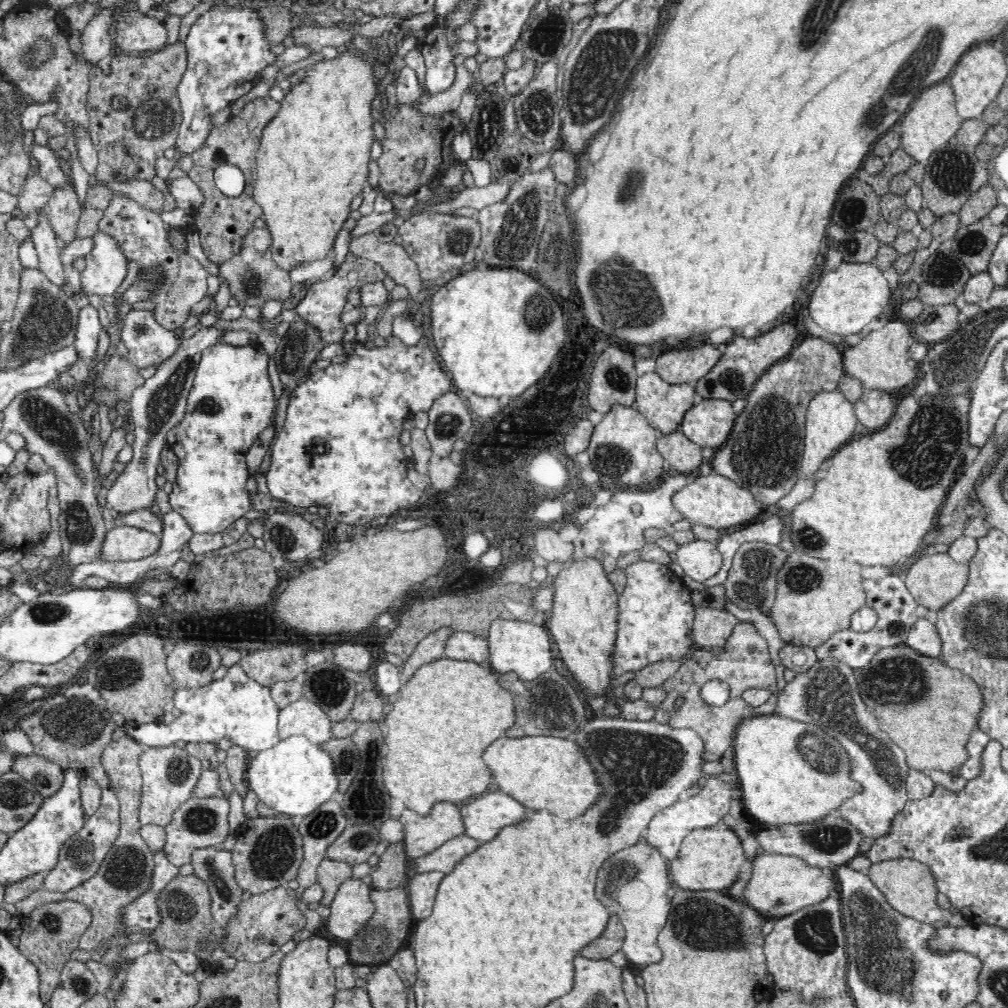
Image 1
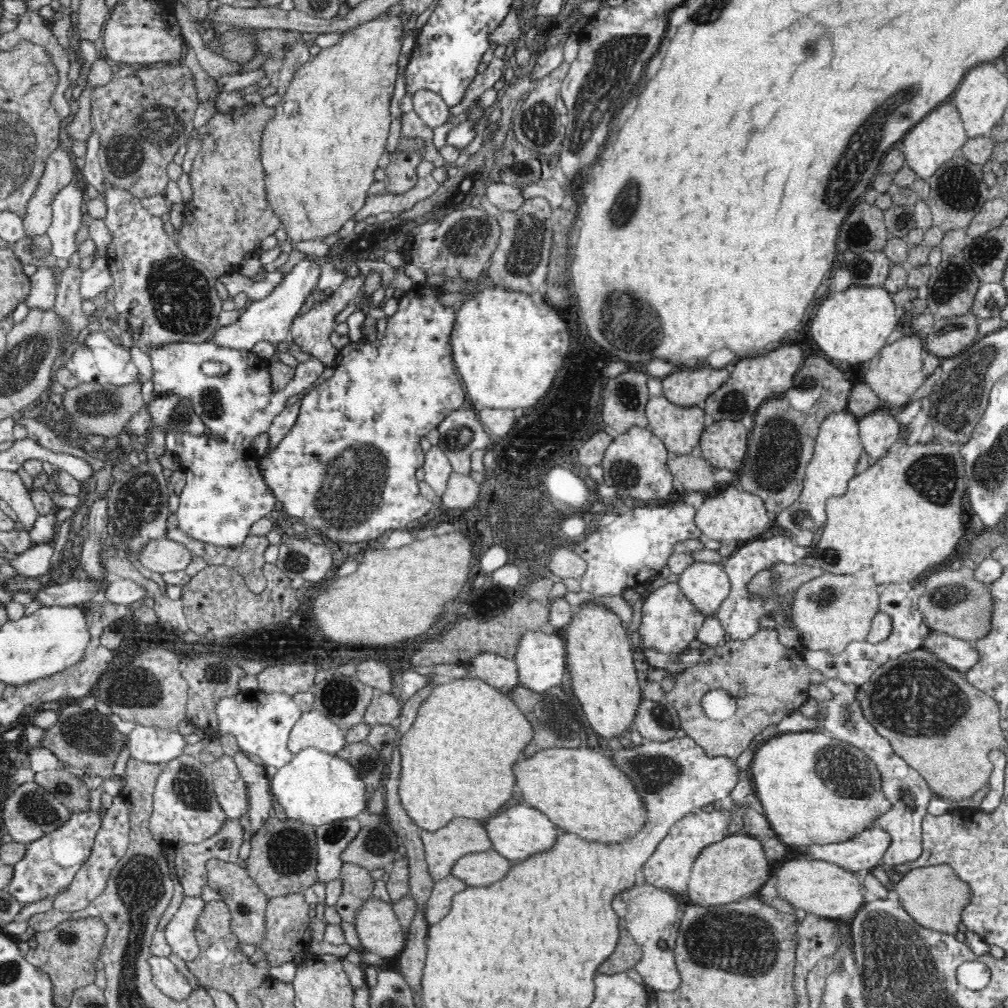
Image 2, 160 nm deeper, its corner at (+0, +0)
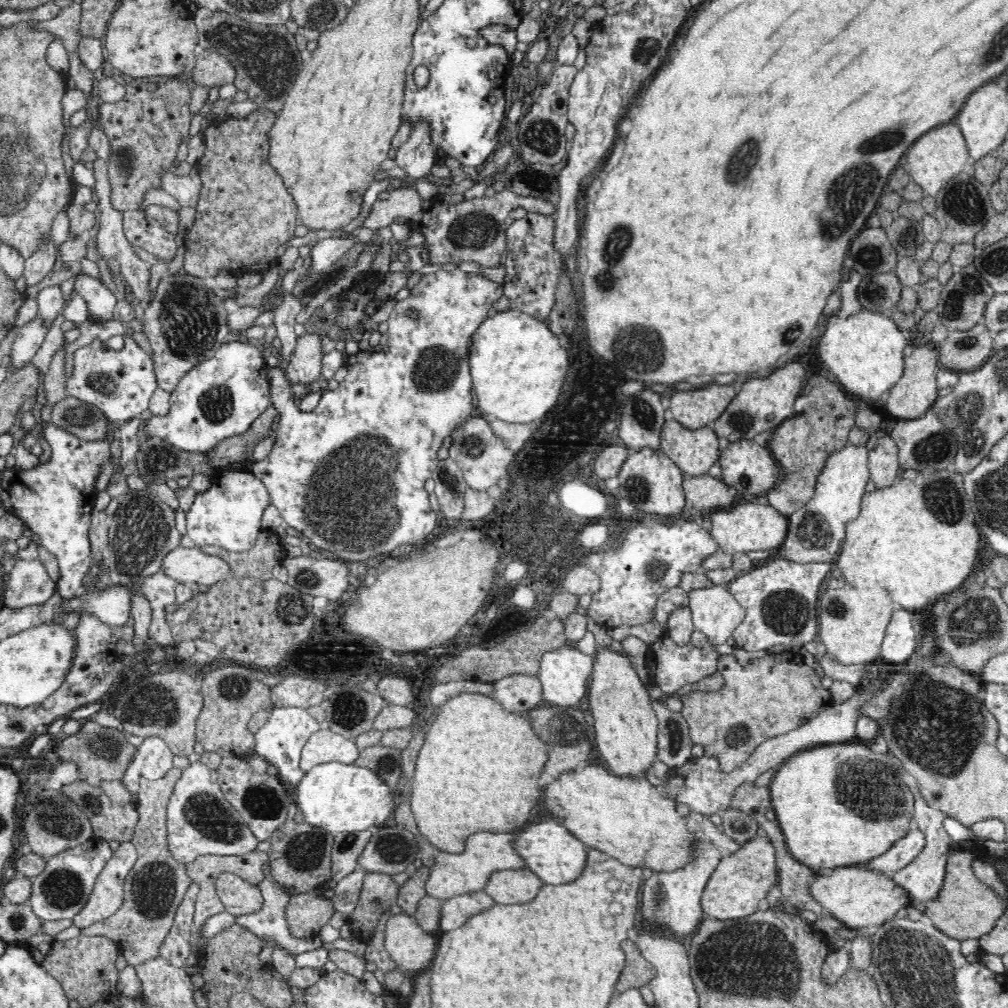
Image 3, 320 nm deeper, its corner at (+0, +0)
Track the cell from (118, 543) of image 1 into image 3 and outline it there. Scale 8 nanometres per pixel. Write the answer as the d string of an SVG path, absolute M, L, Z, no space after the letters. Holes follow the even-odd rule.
M181 544L164 556L162 572L178 583L196 582L201 587L208 587L218 580L233 576L226 561L206 554L200 548L185 548Z

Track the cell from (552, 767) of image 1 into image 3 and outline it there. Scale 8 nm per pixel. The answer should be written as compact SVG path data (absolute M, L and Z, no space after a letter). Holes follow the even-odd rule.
M586 764L582 770L564 774L560 780L548 784L544 790L544 800L554 814L553 818L588 848L597 850L600 854L605 853L621 864L640 867L645 875L652 872L674 872L694 858L691 845L699 838L688 829L687 816L678 811L666 791L646 780L618 777L598 764Z

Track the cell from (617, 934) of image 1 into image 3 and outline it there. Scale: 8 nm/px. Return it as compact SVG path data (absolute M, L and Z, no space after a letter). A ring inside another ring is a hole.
M626 938L621 947L625 954L625 962L620 978L614 986L615 992L626 992L630 988L639 989L648 985L650 978L655 974L655 968L644 958L632 938Z

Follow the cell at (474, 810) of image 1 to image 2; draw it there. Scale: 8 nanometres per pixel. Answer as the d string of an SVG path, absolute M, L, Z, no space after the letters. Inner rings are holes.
M517 801L499 809L494 816L487 817L482 821L482 826L490 837L494 851L510 862L522 861L534 853L544 853L552 848L554 838L560 833L558 826L546 814Z

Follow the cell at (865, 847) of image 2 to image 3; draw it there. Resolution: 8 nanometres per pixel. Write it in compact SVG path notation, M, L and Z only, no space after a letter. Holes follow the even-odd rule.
M916 827L910 828L908 833L905 838L897 841L889 852L868 860L861 867L886 875L894 872L895 869L900 869L904 865L910 864L910 860L914 860L914 856L918 856L926 840L924 840L923 833Z

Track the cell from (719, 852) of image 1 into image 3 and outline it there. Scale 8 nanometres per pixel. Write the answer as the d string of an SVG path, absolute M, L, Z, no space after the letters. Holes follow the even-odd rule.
M755 837L738 852L720 858L702 890L700 904L704 916L716 920L738 920L762 908L768 890L779 878L776 866L776 850L768 837Z

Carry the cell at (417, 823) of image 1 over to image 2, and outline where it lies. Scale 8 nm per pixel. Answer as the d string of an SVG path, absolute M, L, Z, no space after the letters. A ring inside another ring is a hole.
M454 816L448 824L438 828L436 832L428 832L426 829L420 828L419 835L422 837L422 843L424 843L427 867L434 881L444 880L446 876L450 876L450 868L460 857L466 857L468 853L494 850L482 822L472 818Z

